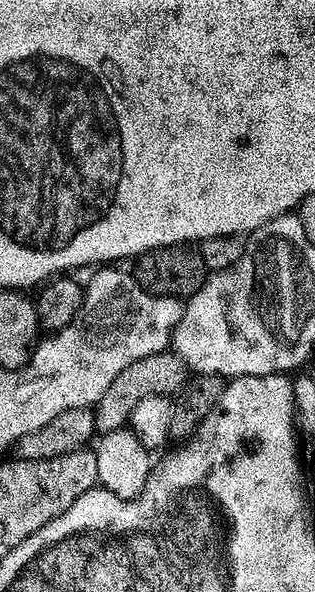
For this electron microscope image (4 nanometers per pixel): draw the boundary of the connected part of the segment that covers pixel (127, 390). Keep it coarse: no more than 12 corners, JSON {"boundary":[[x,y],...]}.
{"boundary":[[179,353],[124,367],[93,406],[94,428],[111,433],[145,397],[183,392]]}

